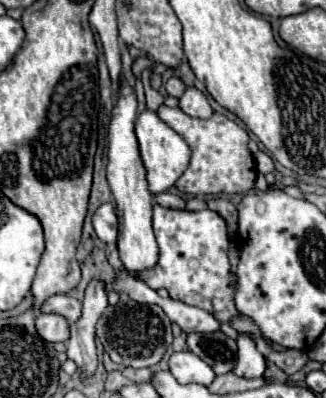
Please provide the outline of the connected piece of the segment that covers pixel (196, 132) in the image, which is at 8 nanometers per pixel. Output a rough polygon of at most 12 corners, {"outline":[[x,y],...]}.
{"outline":[[224,114],[158,116],[192,148],[176,188],[246,194],[256,164],[248,132]]}

